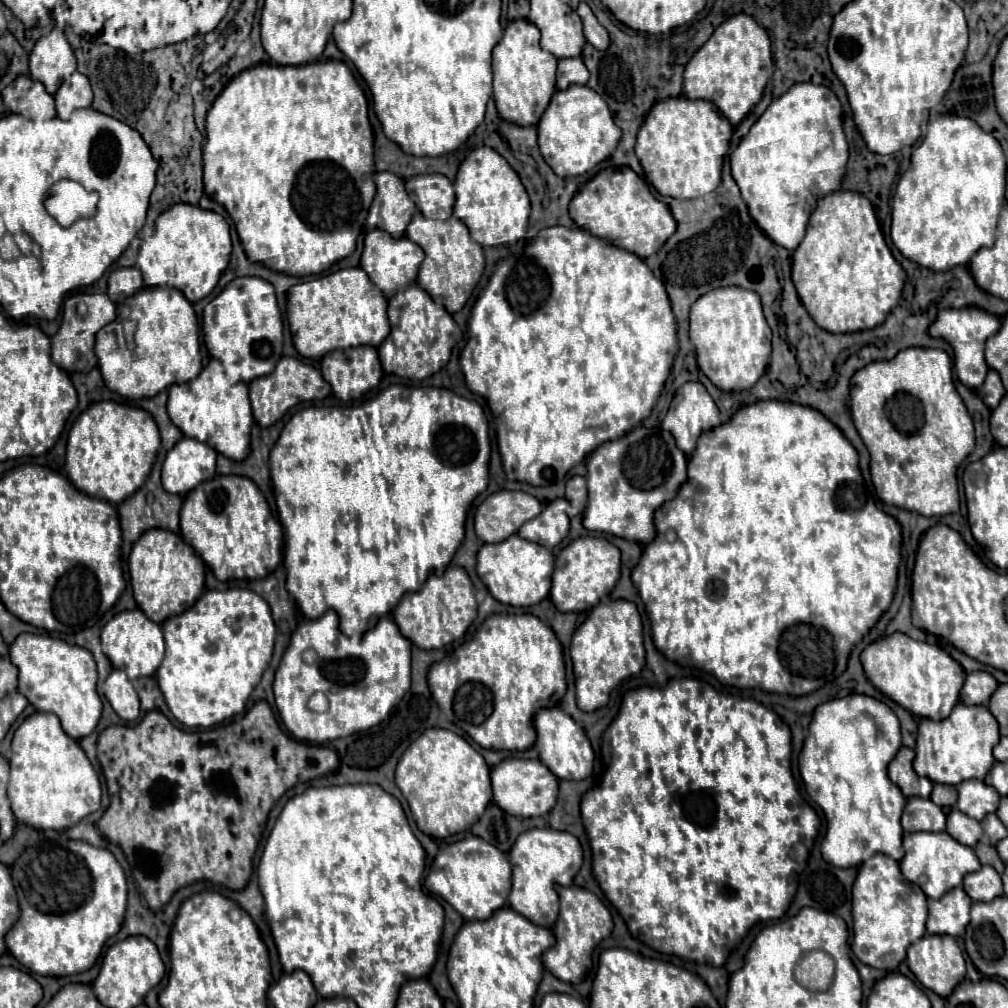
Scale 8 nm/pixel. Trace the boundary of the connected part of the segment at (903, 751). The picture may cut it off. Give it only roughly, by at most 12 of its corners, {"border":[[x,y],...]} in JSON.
{"border":[[901,747],[889,779],[905,797],[929,797],[933,781],[915,775],[915,751]]}

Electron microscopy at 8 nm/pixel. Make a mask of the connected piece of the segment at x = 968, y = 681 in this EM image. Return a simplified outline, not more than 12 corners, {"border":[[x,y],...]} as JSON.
{"border":[[987,671],[967,673],[965,705],[985,705],[999,683]]}

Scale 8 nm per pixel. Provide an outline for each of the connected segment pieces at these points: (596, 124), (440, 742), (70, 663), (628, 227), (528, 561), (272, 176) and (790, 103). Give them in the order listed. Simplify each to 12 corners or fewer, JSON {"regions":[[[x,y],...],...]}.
{"regions":[[[587,85],[555,91],[537,123],[559,177],[615,151],[621,129]],[[431,727],[395,783],[435,839],[469,829],[491,801],[485,759]],[[21,633],[11,645],[19,691],[55,713],[69,737],[103,707],[87,649]],[[631,167],[571,199],[577,227],[653,255],[677,227]],[[517,533],[485,543],[477,573],[513,607],[549,595],[553,553]],[[261,63],[207,113],[205,193],[287,275],[355,251],[367,97]],[[795,83],[731,153],[751,217],[793,251],[841,187],[841,103]]]}

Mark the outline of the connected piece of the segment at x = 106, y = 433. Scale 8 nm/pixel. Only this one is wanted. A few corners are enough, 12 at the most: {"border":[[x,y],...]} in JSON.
{"border":[[99,401],[69,431],[65,473],[121,503],[145,483],[159,429]]}

